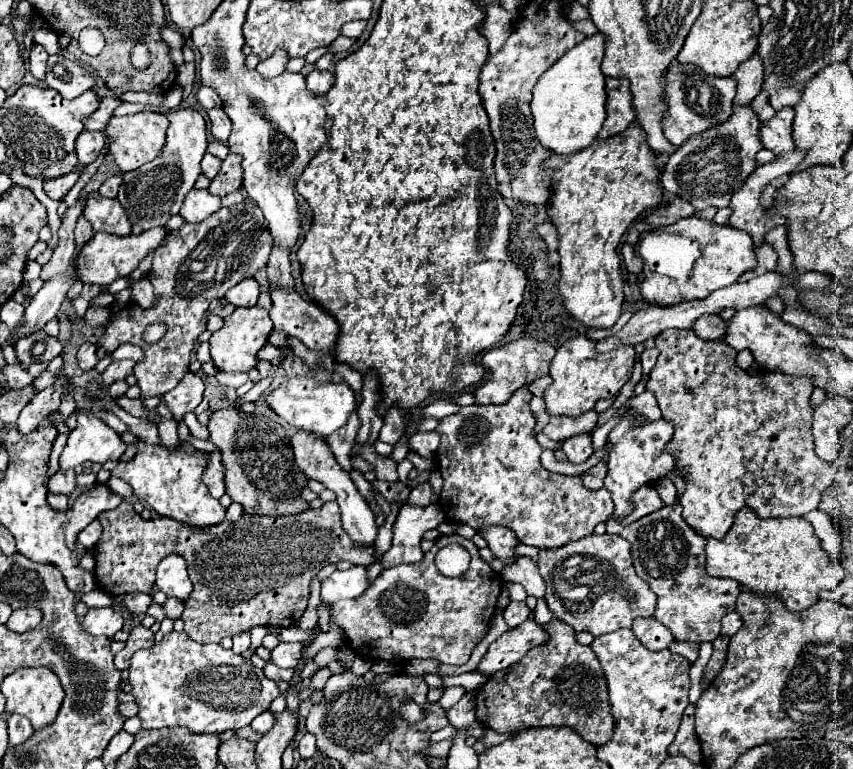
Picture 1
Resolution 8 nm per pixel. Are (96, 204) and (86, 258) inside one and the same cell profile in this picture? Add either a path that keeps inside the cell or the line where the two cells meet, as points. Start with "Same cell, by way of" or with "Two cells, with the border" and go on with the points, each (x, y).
Two cells, with the border (94, 232), (103, 232), (104, 234), (113, 234), (116, 236), (123, 237), (132, 235)

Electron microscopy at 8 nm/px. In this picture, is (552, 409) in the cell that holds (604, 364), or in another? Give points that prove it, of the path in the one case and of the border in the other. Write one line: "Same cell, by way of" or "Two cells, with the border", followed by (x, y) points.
Same cell, by way of (581, 378)

